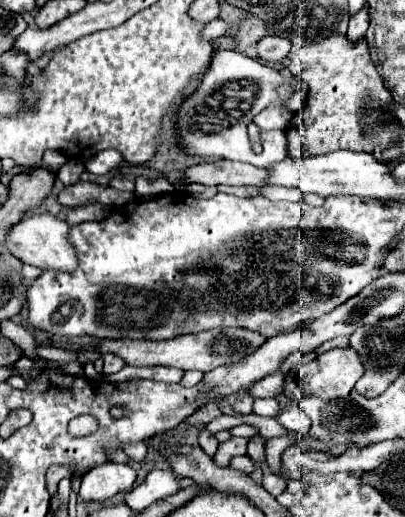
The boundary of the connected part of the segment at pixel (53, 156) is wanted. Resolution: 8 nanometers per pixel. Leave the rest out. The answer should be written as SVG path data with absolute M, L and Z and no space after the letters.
M47 150L43 155L43 163L55 174L57 174L59 168L61 168L67 161L67 157L59 151Z

